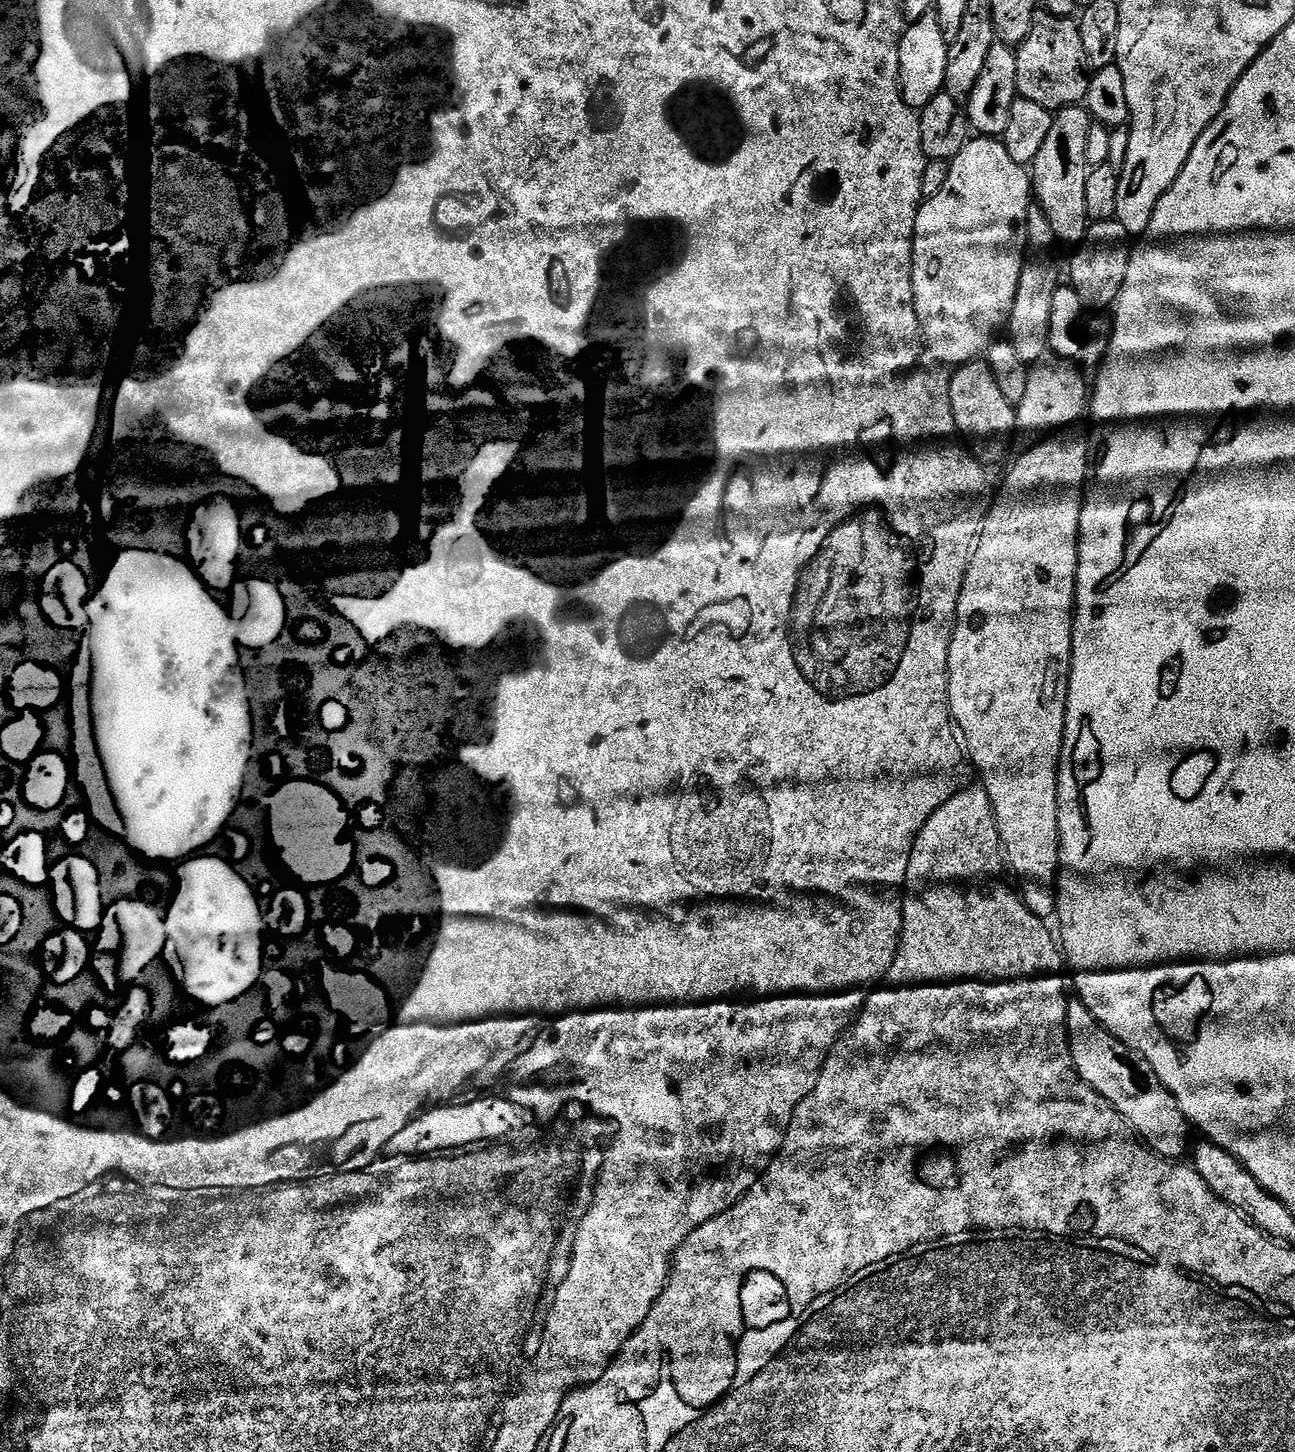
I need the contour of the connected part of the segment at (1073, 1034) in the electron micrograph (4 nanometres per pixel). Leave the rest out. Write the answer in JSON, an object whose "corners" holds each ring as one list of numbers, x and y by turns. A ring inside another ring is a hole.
{"corners":[[1078,998,1069,999,1068,1002,1068,1045,1072,1051,1072,1064,1080,1079,1085,1080,1102,1098,1106,1098,1112,1111,1118,1113,1123,1123,1129,1124,1133,1128,1131,1131,1157,1156,1172,1162,1183,1157,1180,1155,1184,1151,1189,1151,1190,1125,1176,1097,1132,1049,1115,1040,1100,1026,1094,1014,1090,1014,1090,1010,1086,1010]]}

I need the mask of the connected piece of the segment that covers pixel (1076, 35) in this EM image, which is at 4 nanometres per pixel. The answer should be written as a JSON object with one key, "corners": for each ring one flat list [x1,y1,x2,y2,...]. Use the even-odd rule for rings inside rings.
{"corners":[[1037,15,1026,42,1016,49,1018,82,1016,91,1023,99,1038,102,1049,110,1074,108,1088,99,1089,69,1084,63,1082,34,1075,19,1066,16]]}

